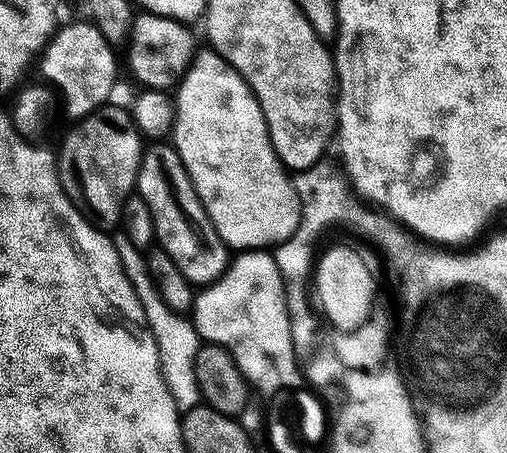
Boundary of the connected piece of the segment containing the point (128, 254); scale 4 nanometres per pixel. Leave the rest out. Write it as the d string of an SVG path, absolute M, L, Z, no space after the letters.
M122 232L116 234L117 236L114 235L113 241L119 253L123 270L127 273L127 278L130 280L135 294L141 300L143 311L147 317L147 326L153 332L155 343L159 349L159 367L163 373L165 384L180 411L191 410L194 406L200 405L201 402L197 372L195 371L197 352L201 345L199 331L195 329L194 321L190 317L170 310L165 304L165 300L161 300L159 290L151 278L151 273L147 270L146 257L132 244L127 234Z

